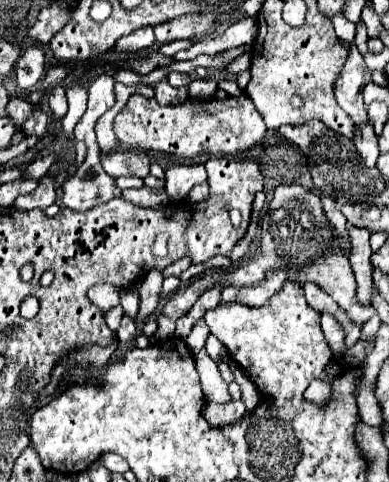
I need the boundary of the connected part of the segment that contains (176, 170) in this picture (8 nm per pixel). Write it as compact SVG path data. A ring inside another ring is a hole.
M182 164L166 166L164 190L168 194L168 204L170 202L182 202L188 196L188 192L196 184L202 184L204 180L206 180L206 170L204 170L202 164L194 164L194 166L182 166Z

